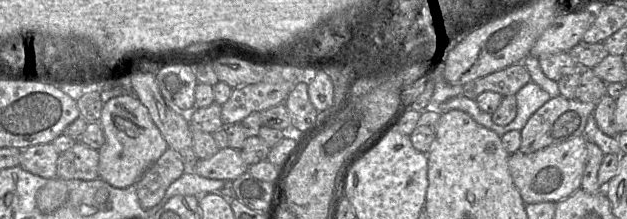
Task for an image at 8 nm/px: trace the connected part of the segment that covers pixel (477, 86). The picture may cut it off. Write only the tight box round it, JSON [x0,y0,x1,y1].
[463,63,531,99]

